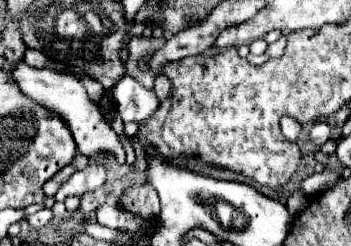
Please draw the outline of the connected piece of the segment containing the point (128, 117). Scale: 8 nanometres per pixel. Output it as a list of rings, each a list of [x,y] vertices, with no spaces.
[[[127,71],[119,79],[119,83],[111,89],[111,95],[123,121],[133,121],[137,125],[143,125],[159,109],[159,99],[155,91],[143,87]]]

